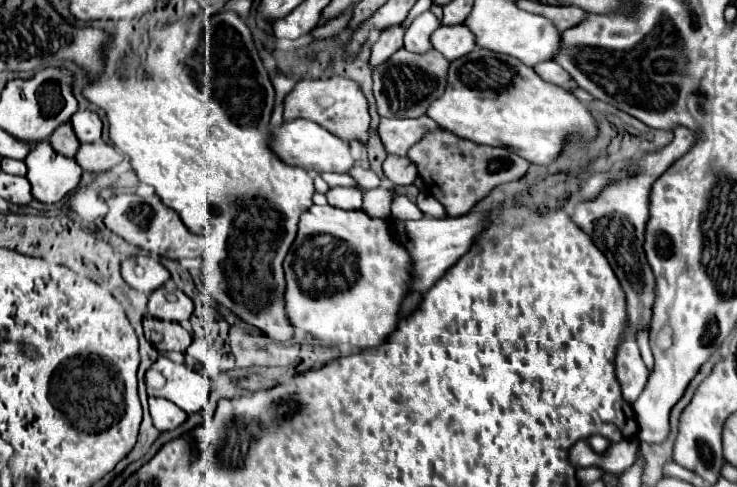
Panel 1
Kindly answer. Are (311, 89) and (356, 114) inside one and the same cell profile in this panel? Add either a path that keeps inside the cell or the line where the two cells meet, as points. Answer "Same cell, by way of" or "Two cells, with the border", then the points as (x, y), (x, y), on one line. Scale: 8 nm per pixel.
Same cell, by way of (353, 98)

